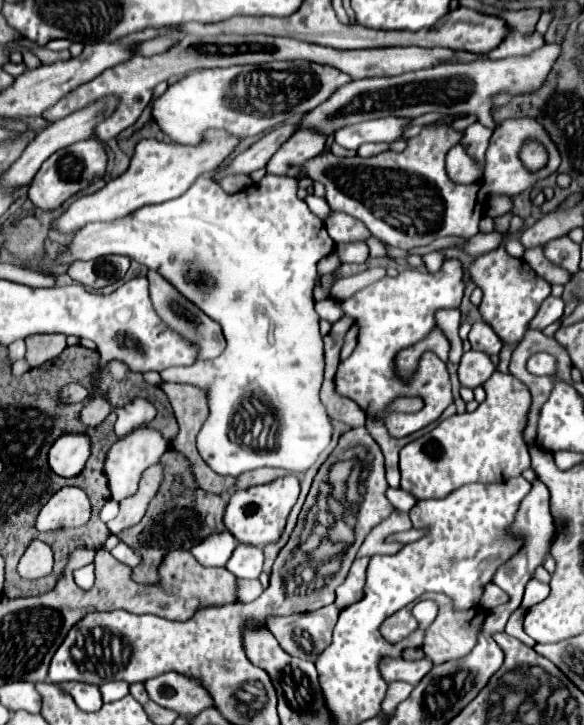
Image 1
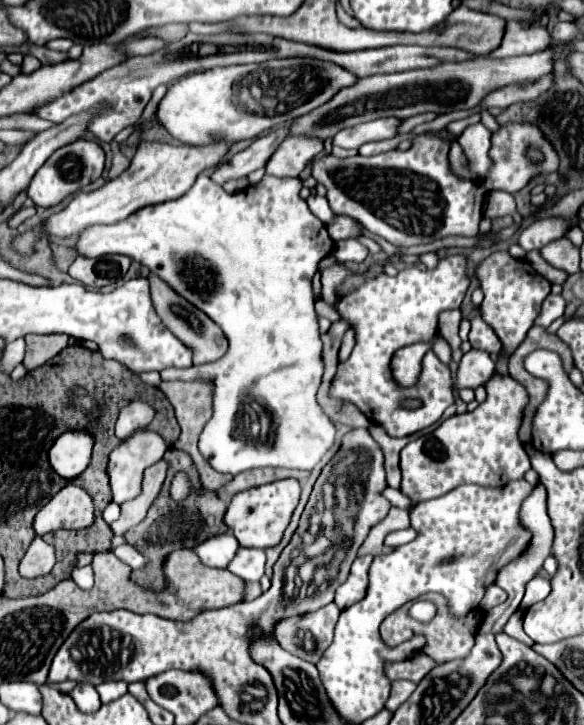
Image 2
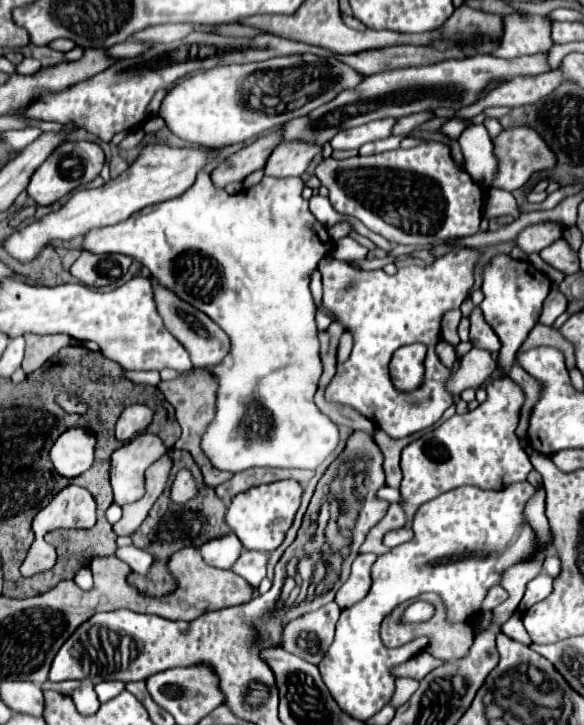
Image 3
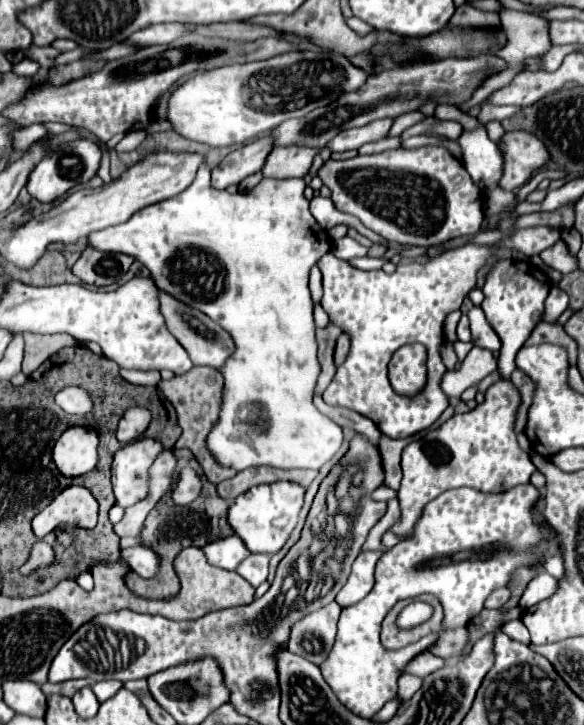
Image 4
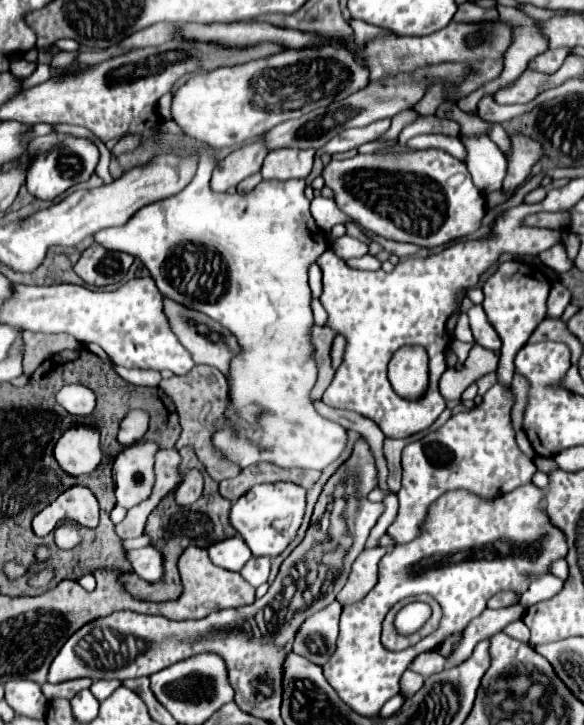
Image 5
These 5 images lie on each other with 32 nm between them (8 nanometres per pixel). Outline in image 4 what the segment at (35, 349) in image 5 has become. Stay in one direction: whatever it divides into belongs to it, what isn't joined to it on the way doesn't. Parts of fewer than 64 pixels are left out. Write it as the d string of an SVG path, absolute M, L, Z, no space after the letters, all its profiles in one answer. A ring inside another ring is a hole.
M24 332L26 340L26 350L24 350L24 362L22 362L22 372L30 376L42 362L44 356L56 354L62 348L72 348L78 346L78 342L68 336L68 334L32 334Z

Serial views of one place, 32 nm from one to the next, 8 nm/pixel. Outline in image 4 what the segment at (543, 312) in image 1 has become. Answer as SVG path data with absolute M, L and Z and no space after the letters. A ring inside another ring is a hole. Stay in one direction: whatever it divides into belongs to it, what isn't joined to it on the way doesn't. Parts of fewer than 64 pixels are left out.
M552 286L552 292L546 300L544 320L558 320L558 316L568 308L568 294L560 286Z

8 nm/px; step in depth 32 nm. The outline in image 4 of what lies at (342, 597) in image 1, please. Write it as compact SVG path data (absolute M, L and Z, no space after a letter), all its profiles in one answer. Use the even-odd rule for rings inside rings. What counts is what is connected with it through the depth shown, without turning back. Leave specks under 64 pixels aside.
M376 550L376 552L362 552L360 556L354 560L352 564L352 574L348 578L348 582L344 584L344 588L338 592L336 602L346 608L356 604L358 600L362 600L372 590L374 584L374 570L376 570L376 562L380 560L384 552Z

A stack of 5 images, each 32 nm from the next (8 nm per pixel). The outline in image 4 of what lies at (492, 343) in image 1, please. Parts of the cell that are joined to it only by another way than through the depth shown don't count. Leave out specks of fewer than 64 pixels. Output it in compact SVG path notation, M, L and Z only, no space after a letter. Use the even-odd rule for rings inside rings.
M474 306L470 312L468 312L468 318L470 318L470 330L472 330L472 342L480 348L488 348L492 352L498 352L500 350L500 338L498 334L492 330L492 326L488 324L484 312L480 306Z

